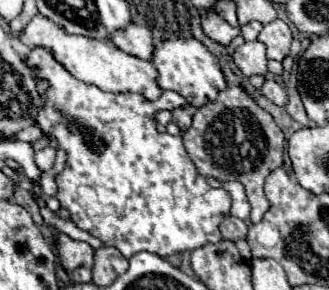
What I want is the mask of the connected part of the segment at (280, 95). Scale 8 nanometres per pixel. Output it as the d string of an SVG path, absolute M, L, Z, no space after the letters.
M265 80L265 84L261 86L261 94L265 96L265 98L269 98L273 104L277 104L277 106L285 106L287 104L287 92L285 92L285 88L281 86L281 84L277 84L275 80Z

